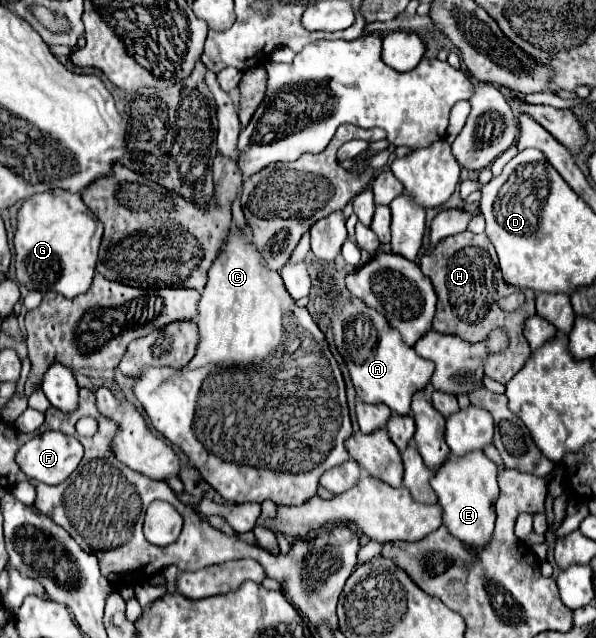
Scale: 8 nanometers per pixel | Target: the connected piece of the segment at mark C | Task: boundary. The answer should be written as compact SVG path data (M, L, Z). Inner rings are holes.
M232 228L230 236L226 238L216 262L212 264L210 272L208 272L208 284L202 290L202 298L198 304L198 350L194 354L192 360L208 360L206 366L200 368L182 368L182 370L174 370L174 368L146 368L146 372L136 378L134 382L134 394L138 398L138 402L144 406L152 426L164 436L168 438L172 444L176 444L178 448L182 448L182 452L190 458L190 462L200 470L202 478L226 500L232 504L240 504L240 502L264 502L264 500L272 500L280 506L298 506L302 502L306 502L310 496L316 494L318 488L318 480L320 476L330 470L332 466L338 466L346 460L350 460L350 454L344 448L344 440L348 440L352 436L352 420L350 420L350 410L348 410L348 400L346 400L346 382L344 376L340 372L340 366L336 362L336 358L332 356L328 342L324 338L324 334L320 332L320 328L316 326L316 322L312 320L312 316L308 314L306 308L298 308L294 304L294 300L290 300L282 278L278 272L272 272L266 268L266 264L262 262L258 250L254 248L250 234L242 234L240 230ZM278 446L284 448L302 448L302 450L294 450L294 454L298 456L298 462L302 462L302 472L288 472L288 470L274 470L272 466L276 466L276 462L280 462L282 454L272 454L278 452Z

